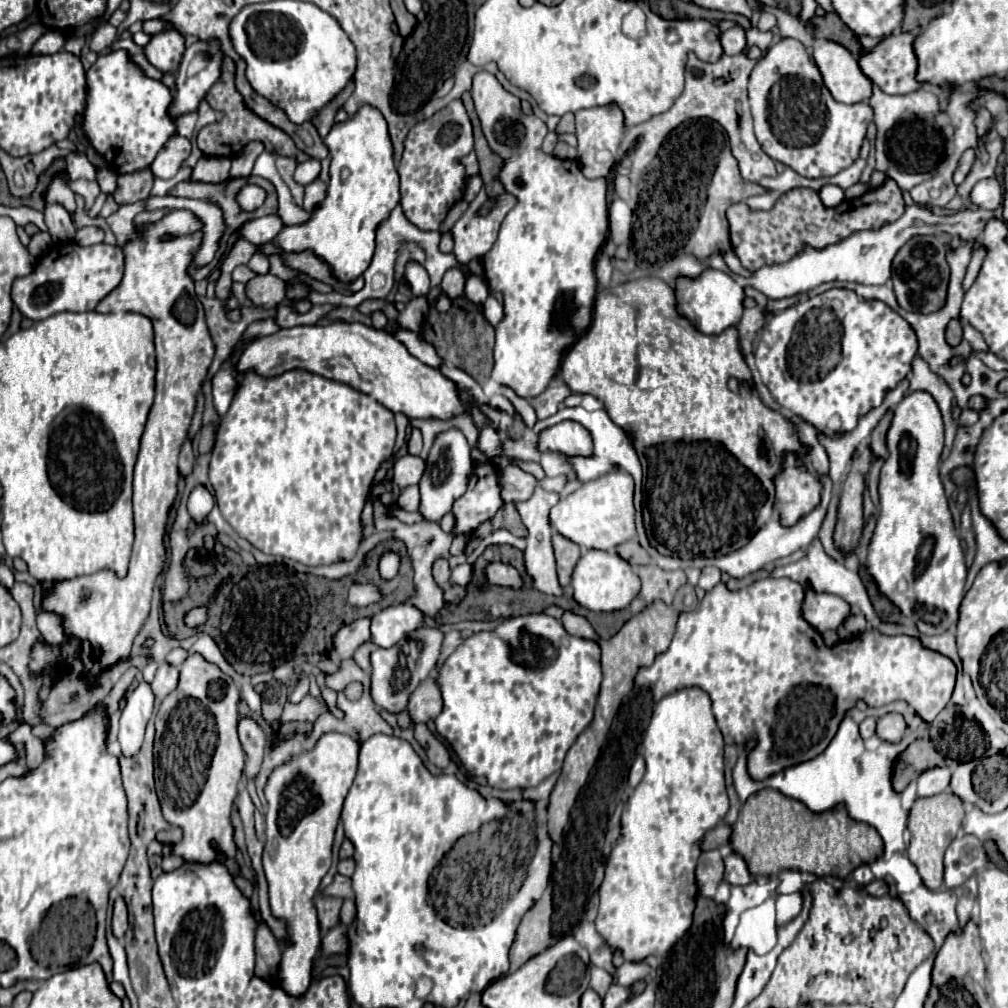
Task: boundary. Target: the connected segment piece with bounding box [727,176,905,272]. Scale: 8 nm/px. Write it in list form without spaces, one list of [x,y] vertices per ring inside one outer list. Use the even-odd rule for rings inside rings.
[[[885,178],[885,182],[877,188],[871,188],[863,196],[855,200],[843,200],[835,208],[823,206],[819,194],[809,188],[795,188],[779,198],[779,202],[765,212],[751,210],[745,202],[737,202],[729,206],[727,218],[731,226],[731,244],[733,252],[741,260],[743,268],[755,272],[759,266],[771,266],[779,262],[791,260],[799,250],[811,246],[821,250],[839,240],[841,236],[850,236],[857,230],[879,230],[885,224],[891,224],[901,218],[905,210],[901,188],[893,178]],[[853,204],[861,204],[855,206]]]

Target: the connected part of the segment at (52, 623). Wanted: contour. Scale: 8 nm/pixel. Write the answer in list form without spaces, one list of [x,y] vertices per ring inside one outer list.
[[[39,608],[37,616],[35,616],[35,622],[37,622],[37,628],[39,628],[39,632],[43,634],[43,638],[47,642],[51,642],[51,644],[63,644],[63,640],[65,640],[63,616]]]

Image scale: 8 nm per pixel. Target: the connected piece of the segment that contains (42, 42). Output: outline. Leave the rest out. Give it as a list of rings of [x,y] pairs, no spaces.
[[[49,30],[47,34],[43,34],[35,46],[33,46],[33,54],[55,54],[59,50],[63,50],[65,44],[65,32],[63,30]]]

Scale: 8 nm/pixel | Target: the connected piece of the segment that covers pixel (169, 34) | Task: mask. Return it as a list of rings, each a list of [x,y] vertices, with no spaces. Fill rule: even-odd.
[[[171,28],[171,30],[163,30],[163,34],[155,34],[151,38],[151,42],[145,46],[145,56],[159,70],[173,74],[179,68],[183,50],[185,50],[183,34]]]

